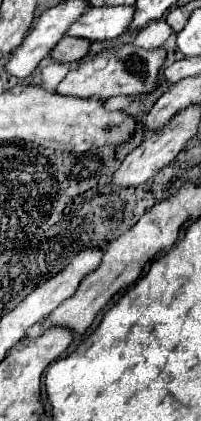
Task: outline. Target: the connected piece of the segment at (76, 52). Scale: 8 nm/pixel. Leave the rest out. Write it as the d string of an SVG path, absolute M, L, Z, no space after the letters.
M63 37L57 47L53 47L51 51L51 59L59 61L59 63L73 63L79 61L87 55L91 41L85 39L77 39L77 37Z

